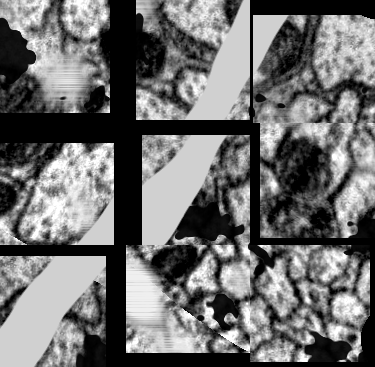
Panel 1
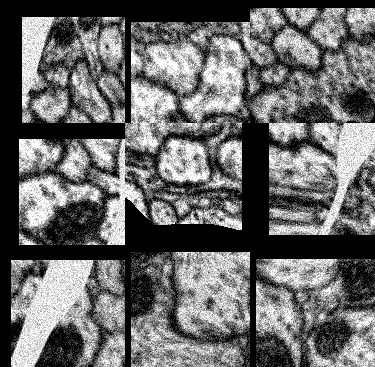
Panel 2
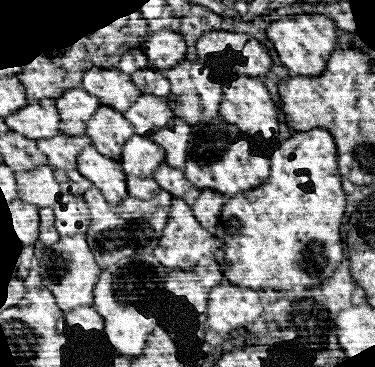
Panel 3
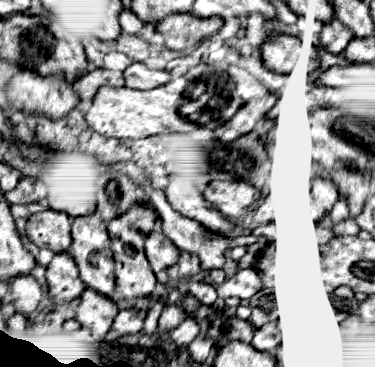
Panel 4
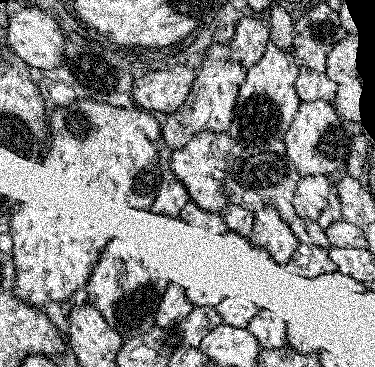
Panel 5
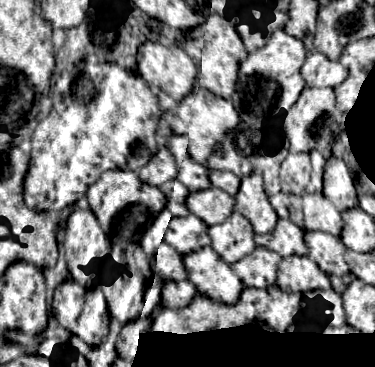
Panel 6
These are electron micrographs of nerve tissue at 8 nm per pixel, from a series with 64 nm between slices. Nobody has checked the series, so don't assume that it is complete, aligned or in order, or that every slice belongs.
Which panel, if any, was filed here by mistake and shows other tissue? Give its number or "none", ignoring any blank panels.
4

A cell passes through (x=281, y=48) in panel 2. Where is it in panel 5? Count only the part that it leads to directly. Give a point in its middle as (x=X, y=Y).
(x=235, y=348)

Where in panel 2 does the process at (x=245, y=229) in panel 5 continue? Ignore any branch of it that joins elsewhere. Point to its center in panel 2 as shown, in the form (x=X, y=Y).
(x=55, y=74)

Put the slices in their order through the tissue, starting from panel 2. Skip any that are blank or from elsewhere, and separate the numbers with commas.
2, 3, 6, 1, 5

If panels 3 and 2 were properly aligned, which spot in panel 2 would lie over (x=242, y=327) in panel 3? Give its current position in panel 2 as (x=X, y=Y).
(x=163, y=39)

